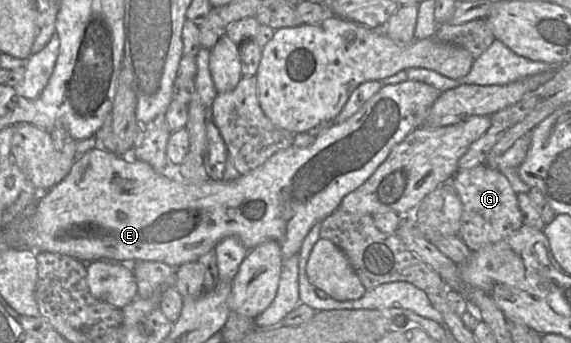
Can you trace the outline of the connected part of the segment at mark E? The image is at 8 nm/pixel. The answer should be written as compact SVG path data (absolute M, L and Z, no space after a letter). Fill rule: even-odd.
M408 79L399 84L384 85L351 117L341 123L335 122L318 134L311 145L303 148L292 145L280 150L263 165L230 182L212 179L204 182L176 181L157 173L144 161L126 161L114 152L94 148L79 155L65 178L39 196L30 217L16 223L23 225L23 246L37 253L68 255L83 263L144 260L163 262L177 268L197 261L215 249L222 239L236 236L248 250L267 240L275 240L285 260L299 254L305 237L315 223L334 213L342 199L362 185L397 144L423 126L441 93L431 85Z

